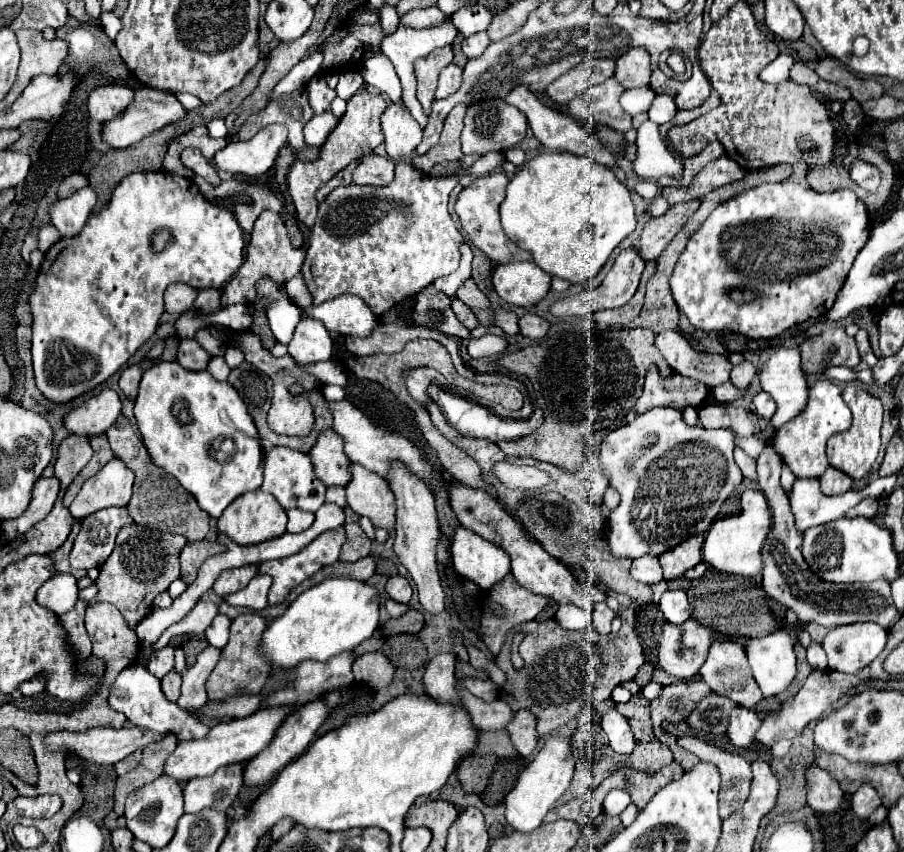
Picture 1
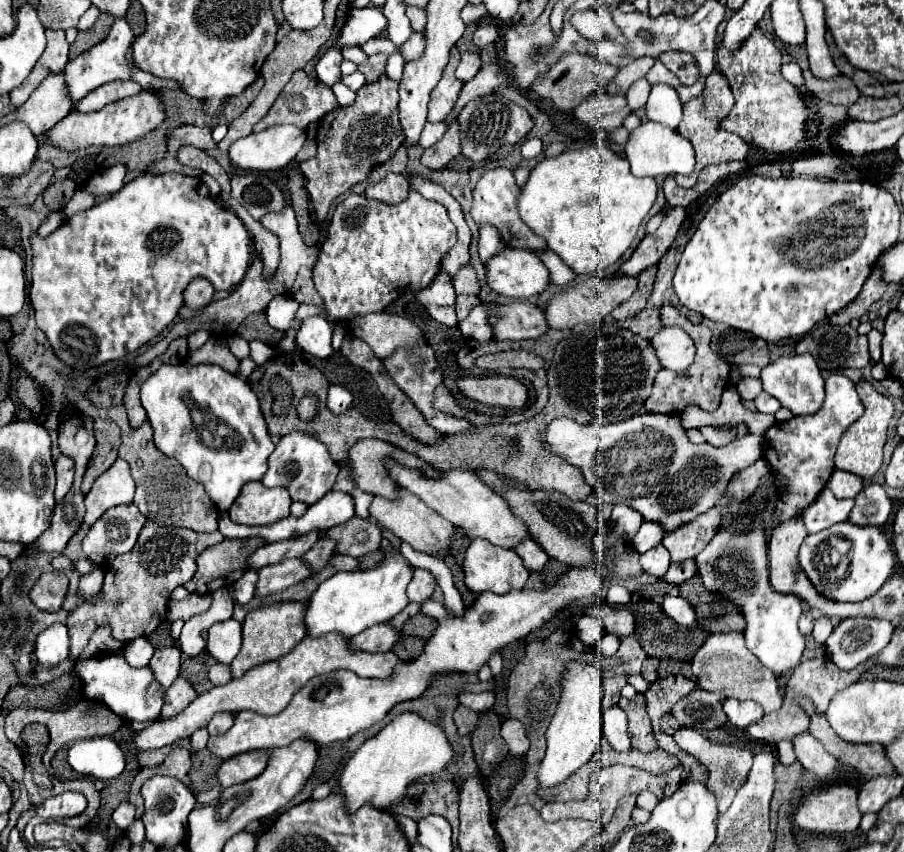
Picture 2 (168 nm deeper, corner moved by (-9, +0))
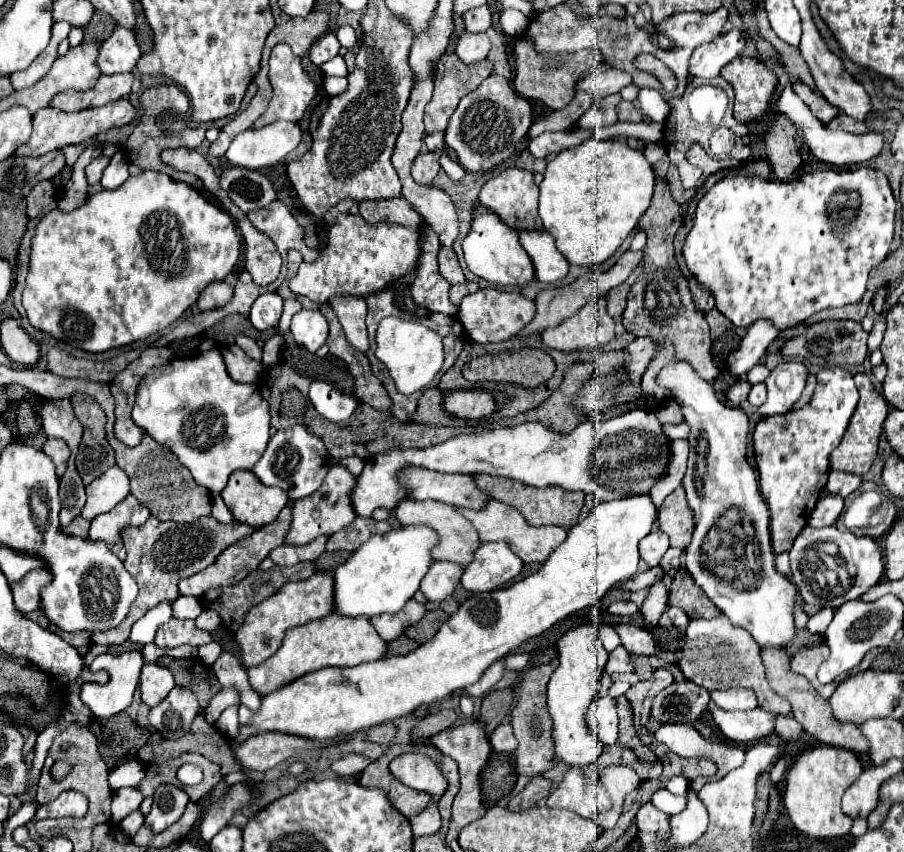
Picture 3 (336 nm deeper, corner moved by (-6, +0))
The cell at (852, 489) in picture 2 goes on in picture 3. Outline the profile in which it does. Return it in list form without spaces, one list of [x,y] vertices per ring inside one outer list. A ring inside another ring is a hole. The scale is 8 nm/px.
[[[831,471],[829,473],[829,481],[827,481],[827,491],[831,495],[841,495],[847,497],[853,491],[857,491],[861,487],[861,477],[857,475],[849,475],[843,471]]]

